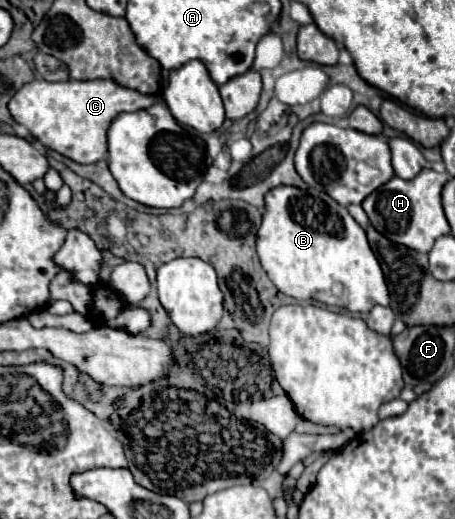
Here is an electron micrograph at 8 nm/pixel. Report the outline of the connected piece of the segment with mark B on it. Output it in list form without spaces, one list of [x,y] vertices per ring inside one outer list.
[[[274,187],[266,193],[266,211],[258,229],[256,251],[262,269],[288,297],[298,301],[314,299],[324,305],[344,307],[354,313],[368,313],[376,303],[388,305],[388,287],[364,229],[328,193]]]

